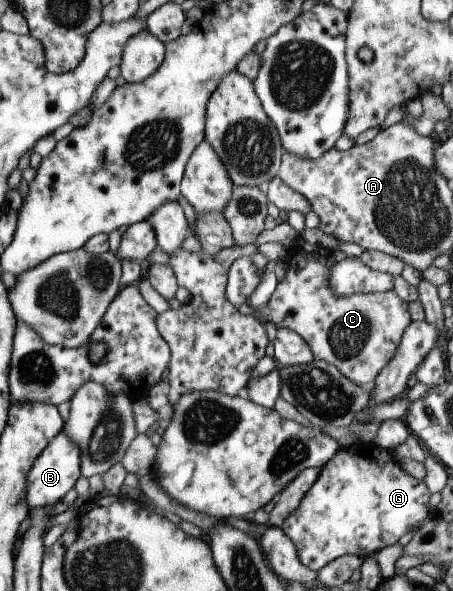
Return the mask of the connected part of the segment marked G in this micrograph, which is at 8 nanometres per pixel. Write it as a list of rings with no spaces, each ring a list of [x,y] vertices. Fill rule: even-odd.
[[[367,442],[365,444],[356,443],[353,446],[349,446],[348,448],[340,448],[323,467],[320,468],[320,473],[315,482],[305,491],[305,495],[301,497],[301,501],[299,501],[299,505],[285,517],[285,521],[281,523],[279,529],[283,531],[283,534],[286,537],[289,537],[291,543],[295,547],[297,558],[299,562],[304,567],[307,567],[311,571],[320,571],[327,563],[338,559],[339,557],[345,555],[355,555],[363,560],[365,557],[370,557],[372,554],[374,555],[376,552],[379,552],[381,549],[385,547],[396,545],[401,536],[406,534],[408,531],[412,531],[415,528],[419,527],[423,521],[425,521],[426,517],[429,515],[428,509],[428,501],[430,498],[429,489],[425,486],[425,483],[422,480],[413,478],[411,475],[405,473],[399,465],[397,465],[396,461],[393,461],[394,454],[389,453],[387,451],[383,451],[383,449],[379,449],[376,445],[373,445],[371,442]]]

